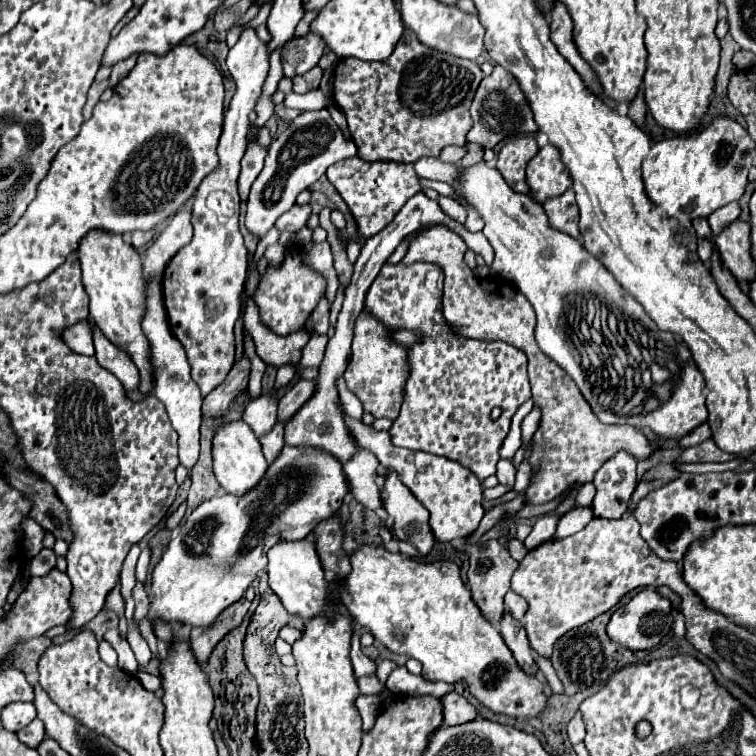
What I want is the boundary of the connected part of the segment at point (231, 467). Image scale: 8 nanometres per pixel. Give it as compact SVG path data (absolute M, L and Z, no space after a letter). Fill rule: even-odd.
M242 420L236 422L226 422L214 428L214 438L212 438L212 470L214 476L218 480L218 484L234 494L234 496L242 496L244 492L252 490L264 476L268 468L268 462L262 454L260 442L256 438L256 434L252 432L252 428L248 428L248 424L244 424Z

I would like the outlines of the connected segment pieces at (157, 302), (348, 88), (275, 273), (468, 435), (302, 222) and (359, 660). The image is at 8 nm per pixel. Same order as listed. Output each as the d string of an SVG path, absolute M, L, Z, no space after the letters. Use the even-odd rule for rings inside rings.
M160 278L152 280L146 288L146 316L142 322L144 334L150 340L150 348L152 348L152 366L154 366L154 390L152 394L166 406L170 422L174 426L174 430L178 432L178 446L180 446L180 464L184 464L188 470L192 470L192 466L198 460L198 452L200 452L200 406L202 406L202 396L200 390L196 388L194 380L190 378L190 368L188 368L188 360L184 356L184 348L182 344L172 336L170 324L168 324L168 316L166 316L166 308L162 302L162 290L160 290Z
M406 30L392 56L384 62L364 62L358 58L338 60L332 74L332 98L348 120L358 158L366 162L416 162L422 156L438 156L450 144L466 144L466 134L472 128L468 110L482 76L476 62L432 50L420 44L412 30Z
M292 246L286 248L284 260L280 266L268 266L266 272L260 276L260 284L252 296L254 304L258 306L260 320L264 326L268 326L278 336L288 336L292 332L298 332L304 328L306 320L318 306L326 292L326 278L316 272L314 268L306 266L302 262L300 250Z
M428 262L384 264L376 280L372 282L366 296L366 304L364 304L366 312L374 314L382 324L390 328L424 332L424 340L410 348L408 362L412 366L412 372L406 384L402 414L394 420L394 426L390 428L392 444L408 450L422 450L422 452L456 460L462 466L466 466L470 472L474 472L480 480L486 480L488 476L496 474L500 446L510 430L512 416L516 414L520 404L524 404L532 396L528 374L526 374L526 354L506 342L484 342L484 340L468 340L468 338L456 336L442 316L442 302L440 302L442 278L438 280L438 294L428 292L424 286L424 274L430 268L434 266ZM494 406L502 408L502 416L498 420L490 418L490 410ZM467 442L474 442L474 446L470 447Z
M296 204L294 208L290 208L286 214L282 214L282 216L276 220L276 228L278 228L280 232L284 232L284 230L288 230L288 232L298 232L300 228L306 226L310 214L312 214L312 206L310 206L310 204L306 204L306 206L298 206L298 204Z
M354 626L354 632L352 632L352 644L350 644L350 660L352 660L352 668L354 668L354 674L356 676L364 676L364 674L374 674L376 668L374 668L374 662L368 660L362 652L360 652L360 630Z

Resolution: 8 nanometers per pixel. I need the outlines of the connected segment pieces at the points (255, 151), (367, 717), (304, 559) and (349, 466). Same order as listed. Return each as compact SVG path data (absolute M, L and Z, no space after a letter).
M250 140L246 146L246 154L242 158L242 170L240 170L240 178L238 178L238 190L240 190L242 200L248 198L250 186L264 166L264 158L266 158L266 148L260 146L256 140Z
M360 696L356 700L356 708L362 716L362 722L364 722L364 730L370 730L376 722L376 716L378 716L378 706L380 706L380 700L378 696Z
M296 540L296 542L280 542L268 550L268 576L270 576L270 588L276 592L280 602L290 614L302 616L302 618L316 618L324 616L328 620L334 620L334 608L330 602L329 582L325 578L322 564L318 560L314 544L308 540Z
M358 448L356 454L344 464L344 472L348 476L354 498L368 510L382 508L382 498L376 486L379 465L376 456L364 448Z

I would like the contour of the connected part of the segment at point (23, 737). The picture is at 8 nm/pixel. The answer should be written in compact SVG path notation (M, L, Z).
M36 718L36 720L32 720L26 728L22 728L20 732L16 732L16 736L18 736L18 740L22 742L22 744L26 744L28 748L38 748L40 746L40 742L44 740L44 724Z

